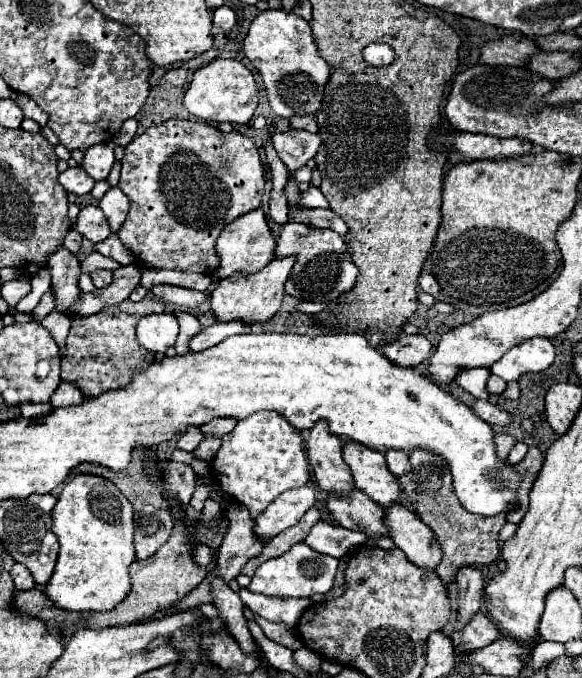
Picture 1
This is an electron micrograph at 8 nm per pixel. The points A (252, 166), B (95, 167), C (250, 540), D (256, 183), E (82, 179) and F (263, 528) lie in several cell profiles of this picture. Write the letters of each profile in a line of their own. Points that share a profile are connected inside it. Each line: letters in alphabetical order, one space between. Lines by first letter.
A D
B
C
E
F

